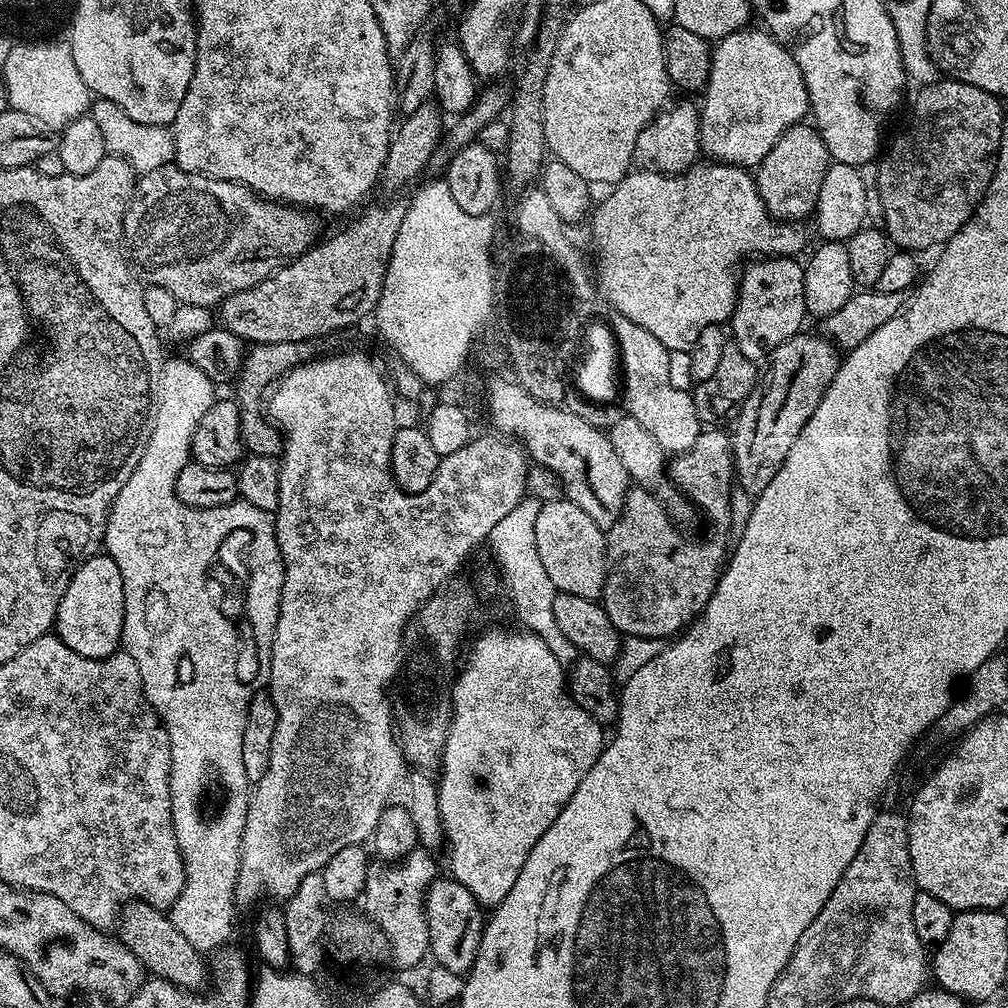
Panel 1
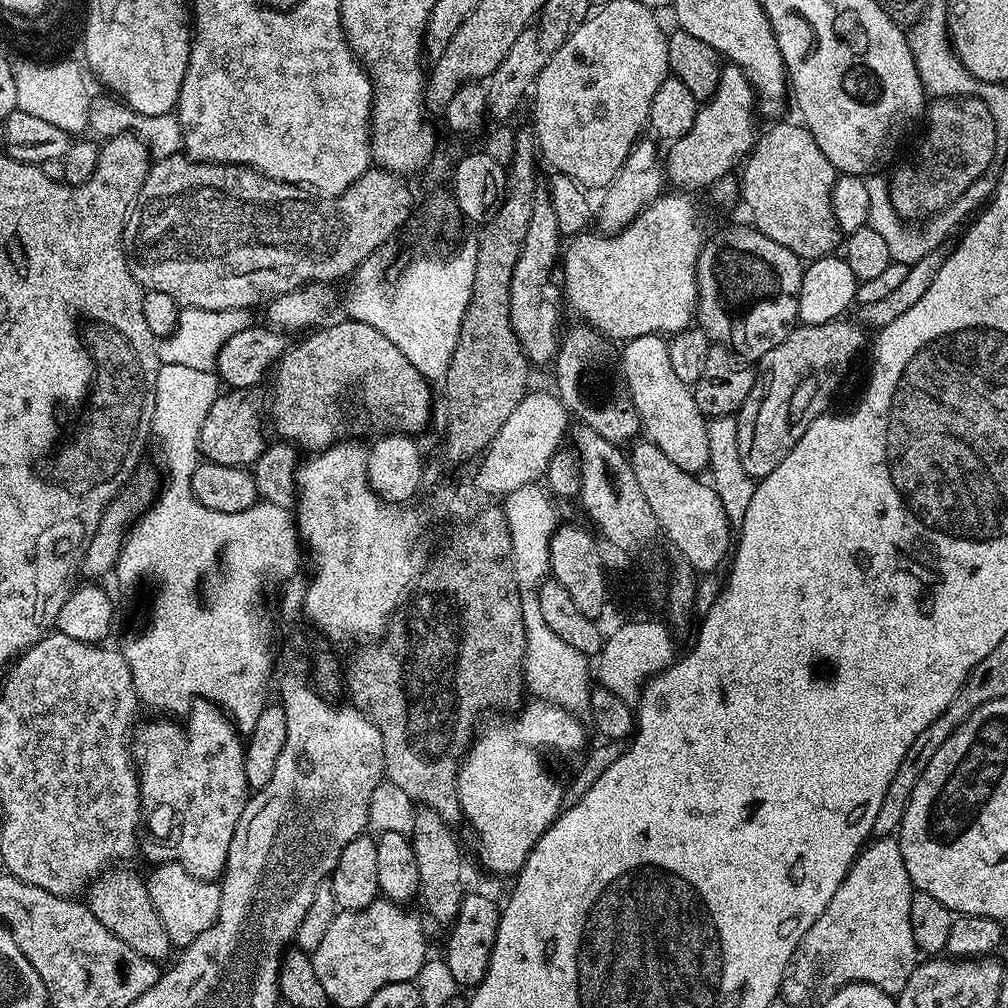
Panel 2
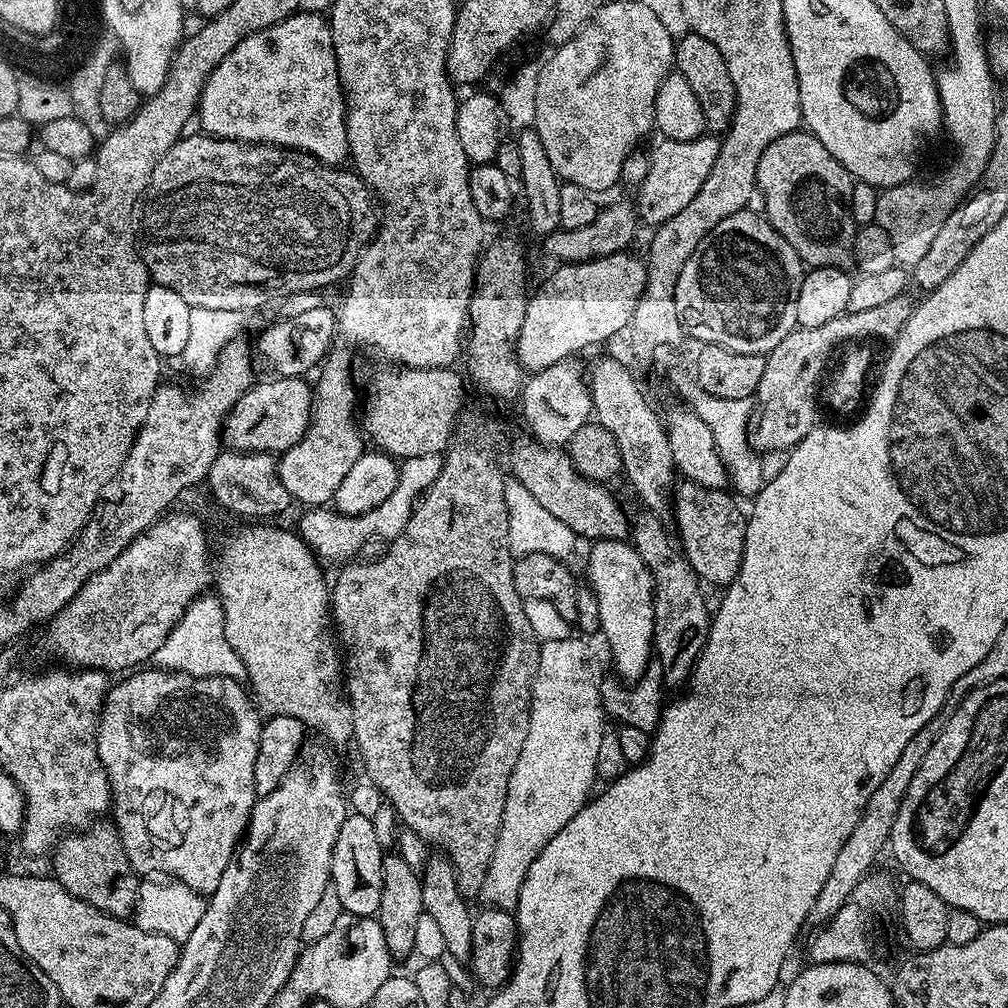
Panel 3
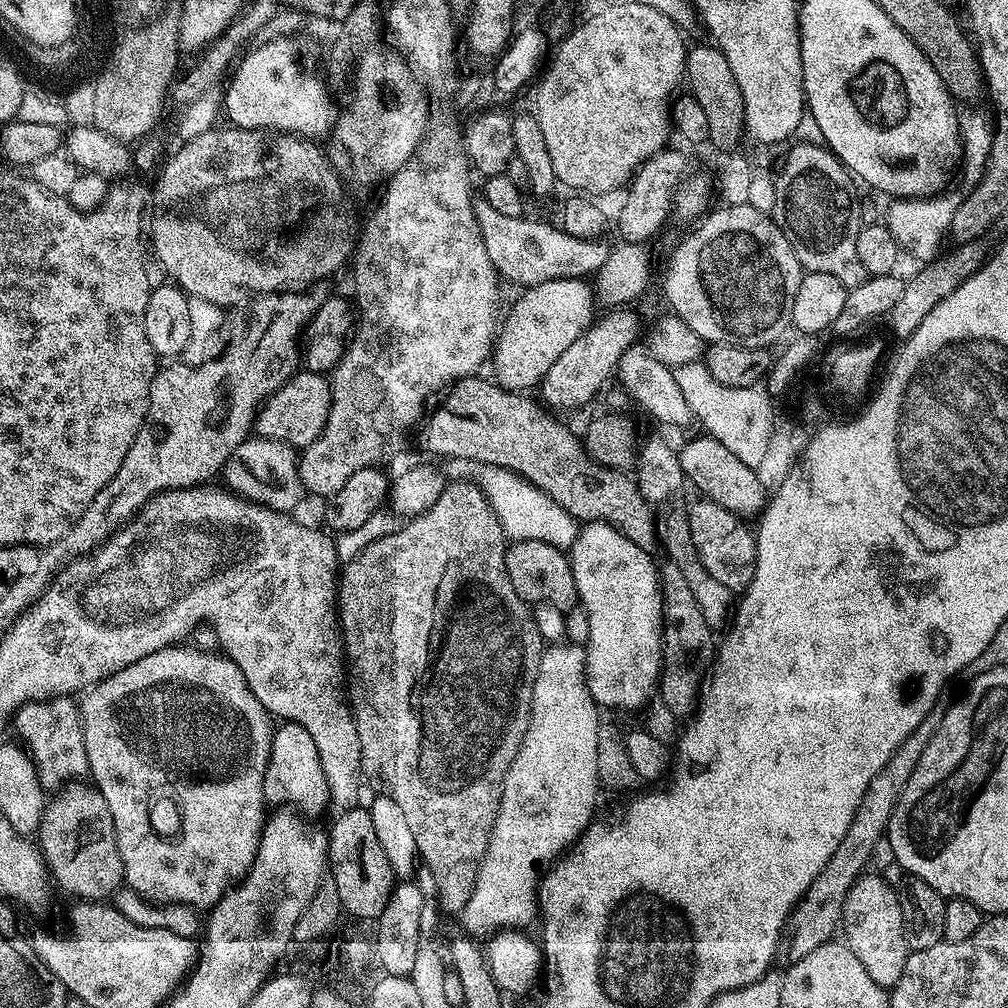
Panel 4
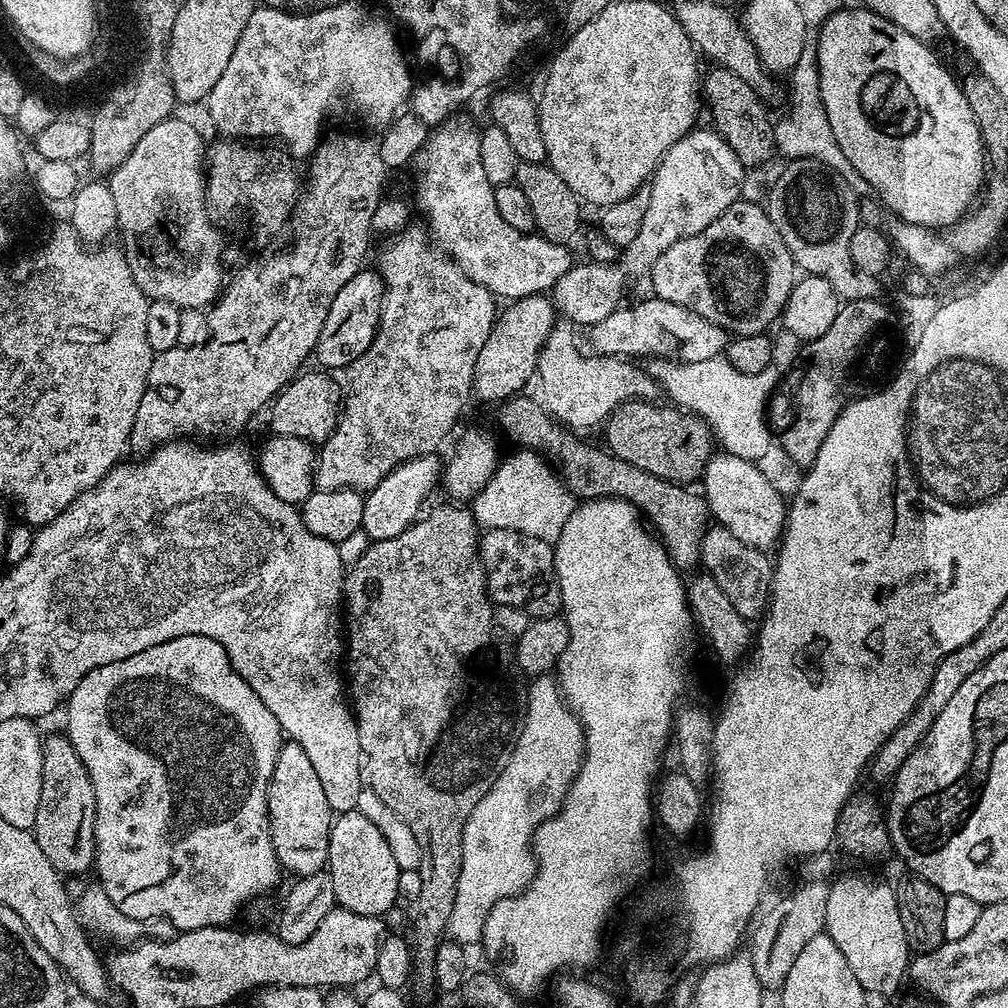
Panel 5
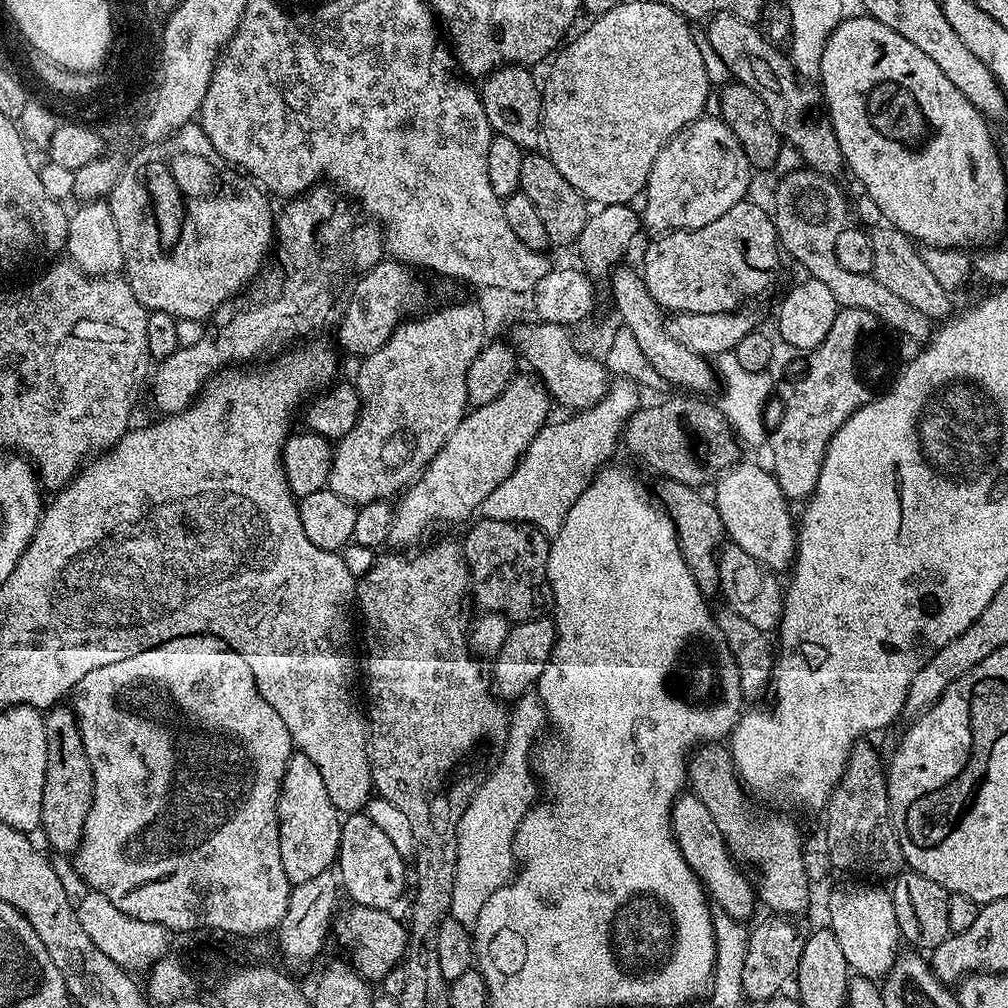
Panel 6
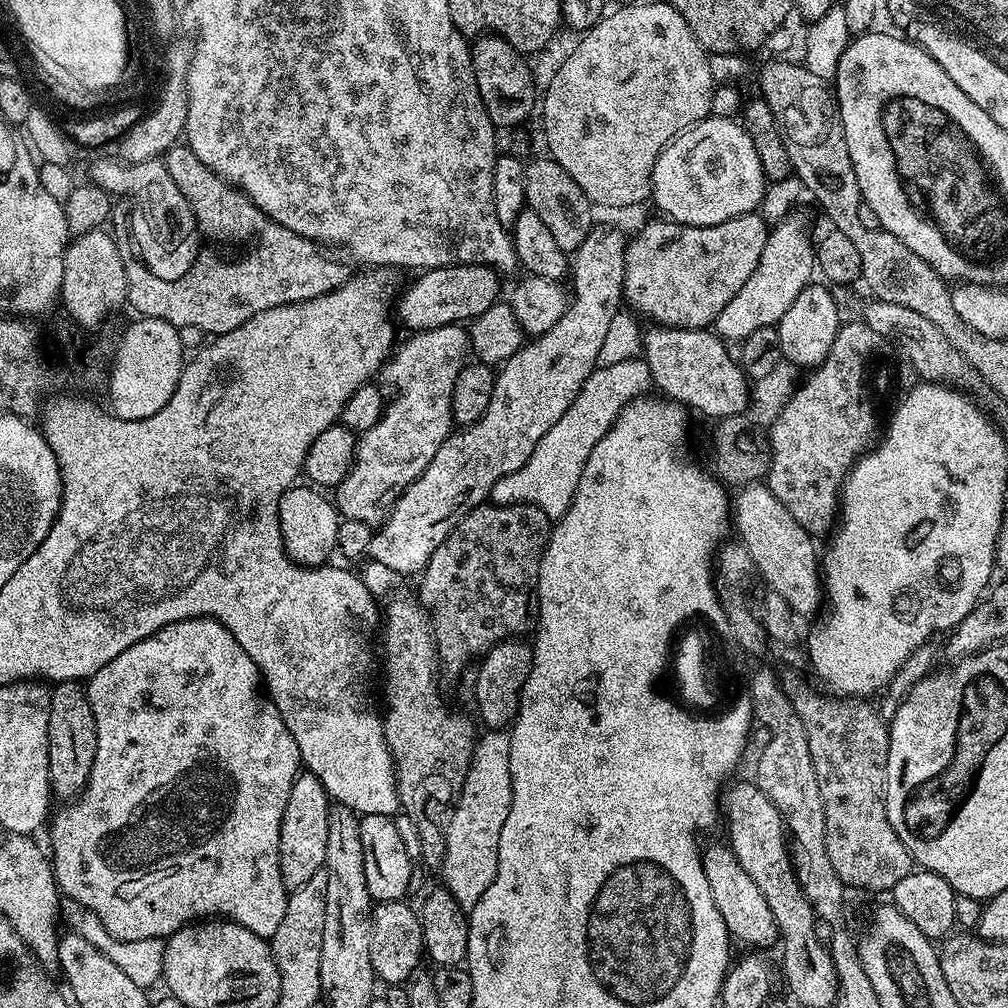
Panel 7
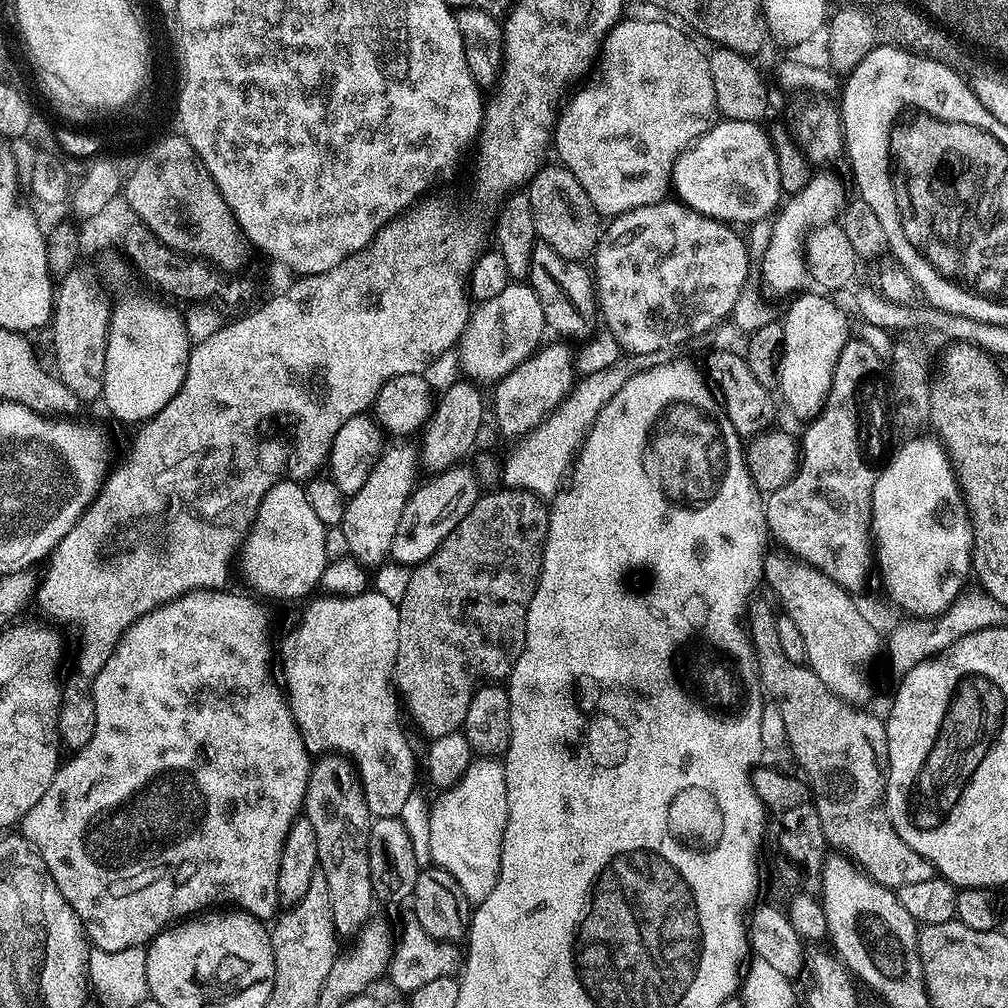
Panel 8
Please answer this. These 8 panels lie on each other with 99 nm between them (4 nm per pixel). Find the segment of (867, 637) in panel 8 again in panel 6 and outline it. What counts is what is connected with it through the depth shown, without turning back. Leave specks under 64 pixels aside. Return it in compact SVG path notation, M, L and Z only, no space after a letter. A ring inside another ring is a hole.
M741 462L723 473L715 488L714 503L724 523L727 539L772 572L787 573L796 559L798 524L794 516L792 520L792 512L788 509L790 501L782 494L771 471L767 467Z

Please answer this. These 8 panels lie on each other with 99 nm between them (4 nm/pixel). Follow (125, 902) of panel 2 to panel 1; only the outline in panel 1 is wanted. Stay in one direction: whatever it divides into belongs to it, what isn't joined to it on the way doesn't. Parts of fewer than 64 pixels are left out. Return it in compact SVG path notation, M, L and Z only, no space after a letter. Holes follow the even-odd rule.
M132 900L123 905L118 917L118 939L125 944L145 969L157 980L168 980L180 988L200 990L210 976L205 957L174 926L174 922L161 909L150 906L144 900Z

